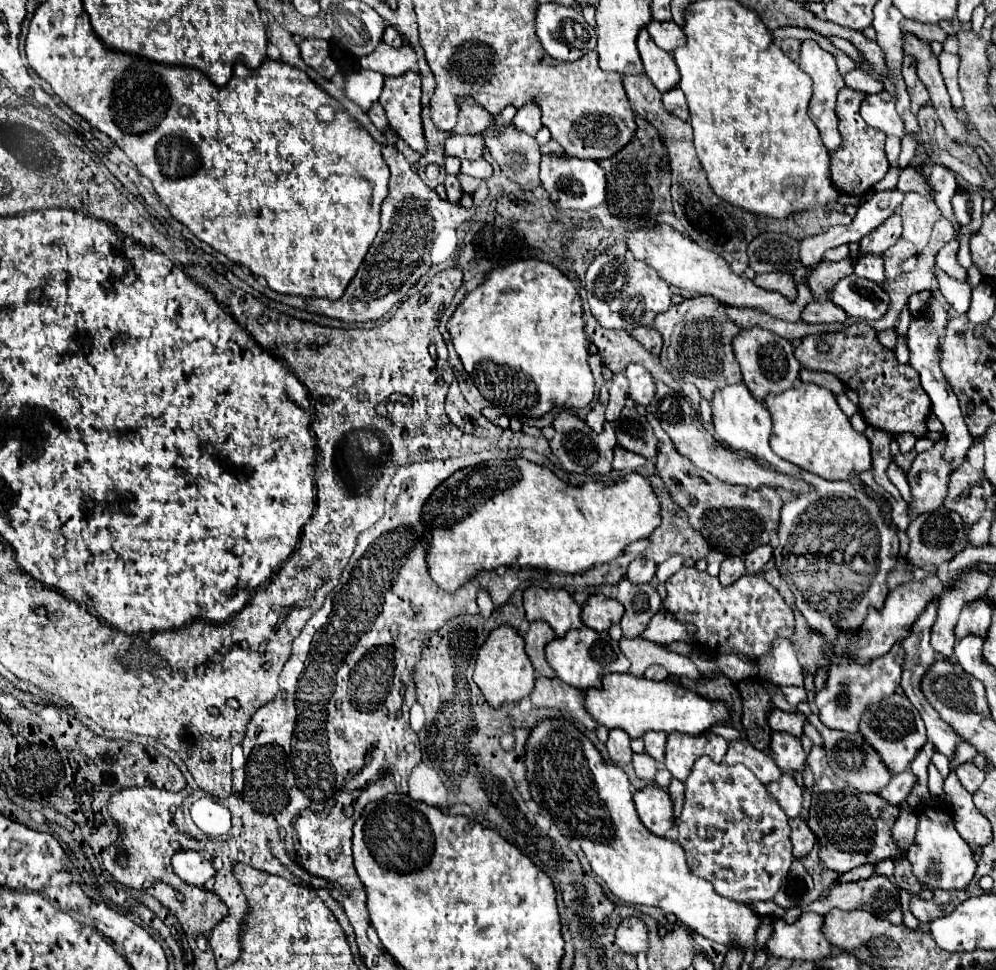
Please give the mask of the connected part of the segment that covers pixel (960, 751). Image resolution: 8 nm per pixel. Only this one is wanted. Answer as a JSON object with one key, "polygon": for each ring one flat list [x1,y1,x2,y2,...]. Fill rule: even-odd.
{"polygon":[[961,740,959,744,957,744,957,762,969,762,969,760,973,760,975,758,975,754,977,754,977,750,973,748,973,744,969,744,967,740]]}

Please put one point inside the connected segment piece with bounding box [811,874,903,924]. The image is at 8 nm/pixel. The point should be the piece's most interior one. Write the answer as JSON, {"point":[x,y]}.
{"point":[877,895]}

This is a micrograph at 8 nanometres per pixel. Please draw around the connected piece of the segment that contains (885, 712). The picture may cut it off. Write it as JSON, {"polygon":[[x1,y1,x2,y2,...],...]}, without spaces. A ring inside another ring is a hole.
{"polygon":[[891,694,889,698,881,700,879,704,869,706,865,716,861,718,859,732,881,754,883,762,895,774,907,770,909,762,915,758,915,754,921,750,921,746,927,742,925,726,921,722,921,716,917,714,917,708,909,702,909,698,899,696,899,694]]}

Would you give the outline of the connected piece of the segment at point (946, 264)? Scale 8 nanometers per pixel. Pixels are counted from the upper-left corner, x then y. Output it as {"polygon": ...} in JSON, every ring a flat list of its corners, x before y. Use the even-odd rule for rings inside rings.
{"polygon":[[951,240,951,242,947,242,939,252,937,252,937,266,941,268,941,270,945,270,951,278,957,278,957,280,965,280,965,270,957,264,957,260,955,260,955,254,957,254,957,250,959,250,959,242,957,240]]}

